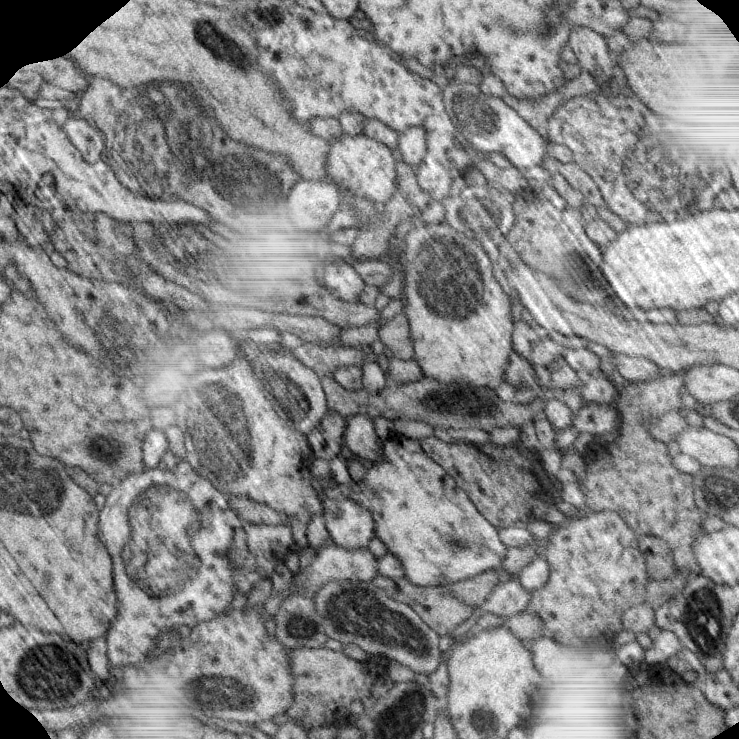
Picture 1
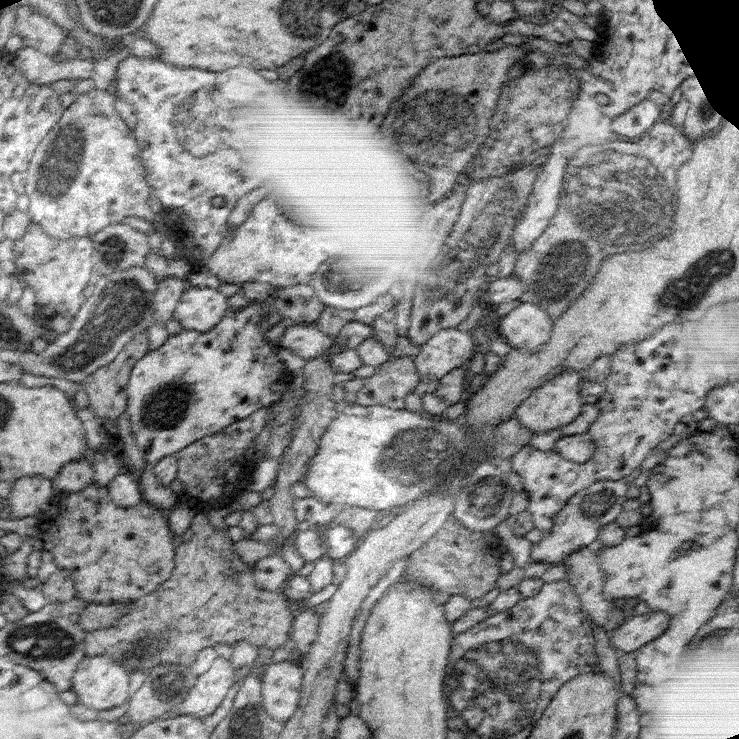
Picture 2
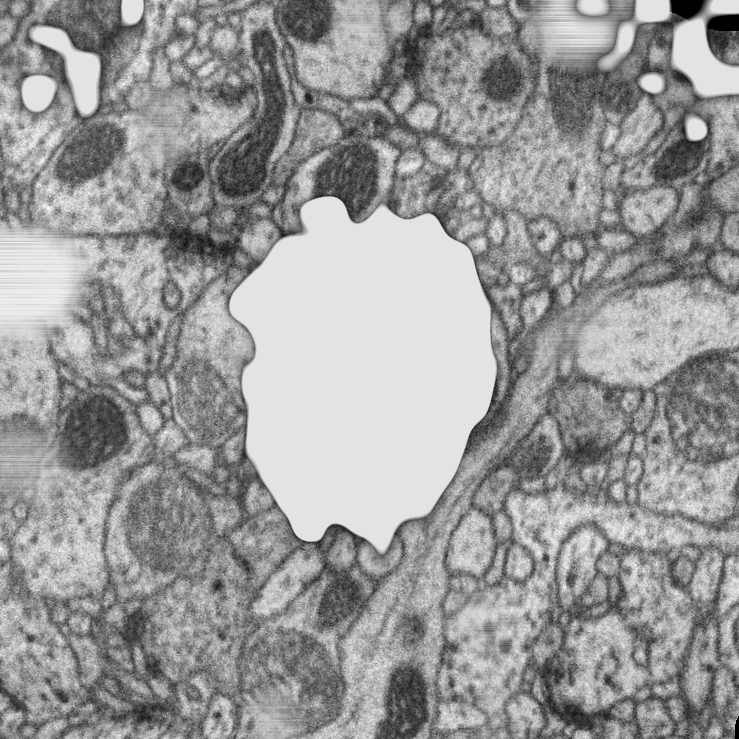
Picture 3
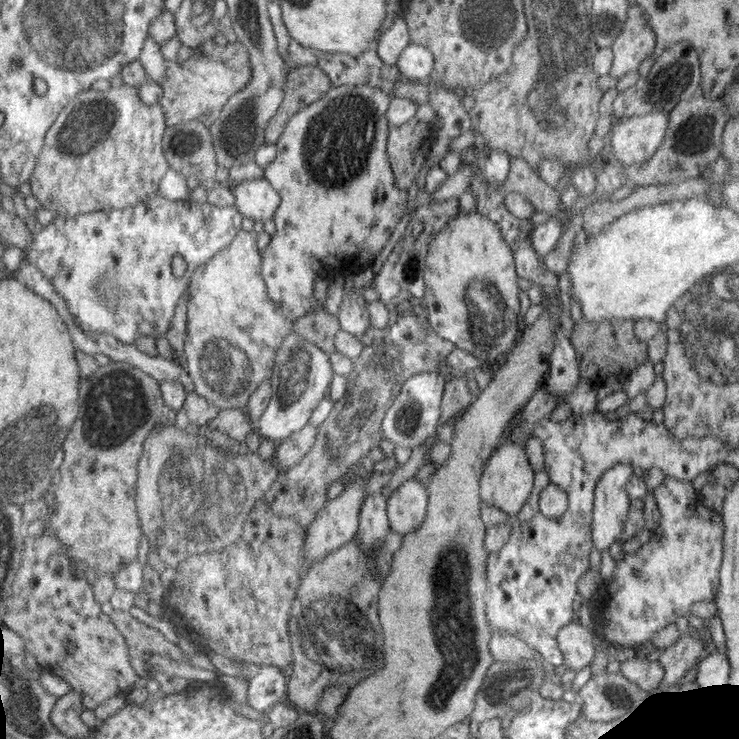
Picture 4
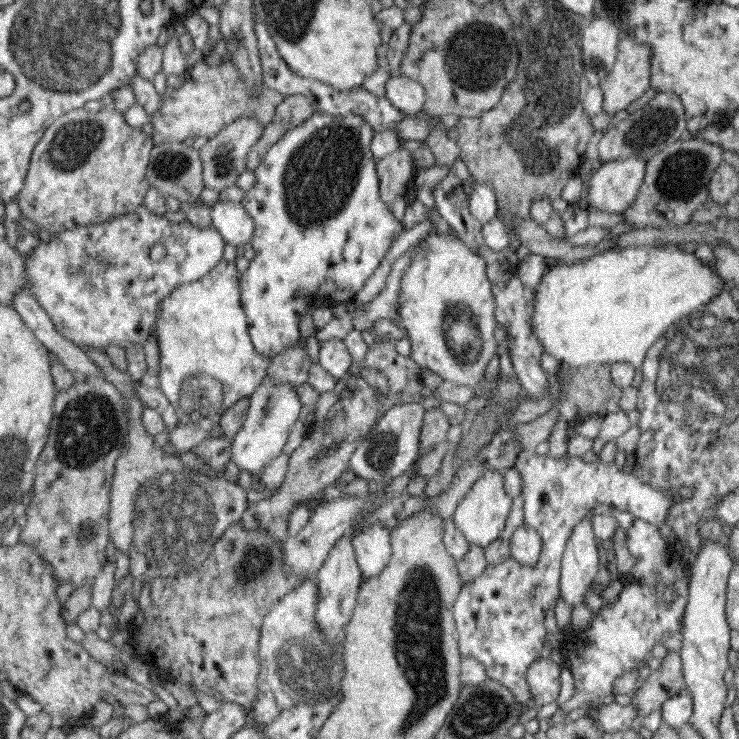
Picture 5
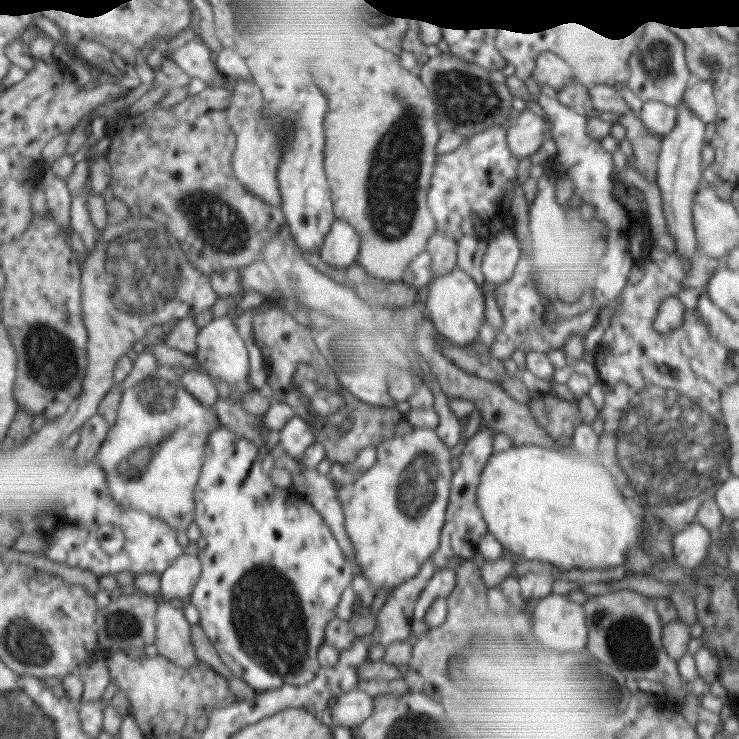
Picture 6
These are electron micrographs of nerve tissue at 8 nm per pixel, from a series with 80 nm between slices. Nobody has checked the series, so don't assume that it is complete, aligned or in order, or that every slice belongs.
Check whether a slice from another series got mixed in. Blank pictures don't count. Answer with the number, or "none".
none

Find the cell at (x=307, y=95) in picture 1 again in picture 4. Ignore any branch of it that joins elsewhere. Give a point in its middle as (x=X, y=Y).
(x=530, y=583)

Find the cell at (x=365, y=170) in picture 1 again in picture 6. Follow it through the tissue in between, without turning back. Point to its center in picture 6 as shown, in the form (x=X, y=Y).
(x=454, y=303)

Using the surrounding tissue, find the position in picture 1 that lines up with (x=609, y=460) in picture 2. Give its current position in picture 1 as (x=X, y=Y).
(x=421, y=101)

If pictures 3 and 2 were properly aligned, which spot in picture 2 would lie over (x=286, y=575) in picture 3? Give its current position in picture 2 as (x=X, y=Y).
(x=521, y=225)

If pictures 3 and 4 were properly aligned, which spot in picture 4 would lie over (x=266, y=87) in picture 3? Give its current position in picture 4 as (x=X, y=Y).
(x=252, y=50)

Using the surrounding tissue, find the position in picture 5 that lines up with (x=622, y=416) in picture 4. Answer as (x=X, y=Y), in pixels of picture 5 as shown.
(x=595, y=458)

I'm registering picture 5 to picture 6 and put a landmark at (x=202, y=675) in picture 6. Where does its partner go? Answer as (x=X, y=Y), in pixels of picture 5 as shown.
(x=256, y=119)

